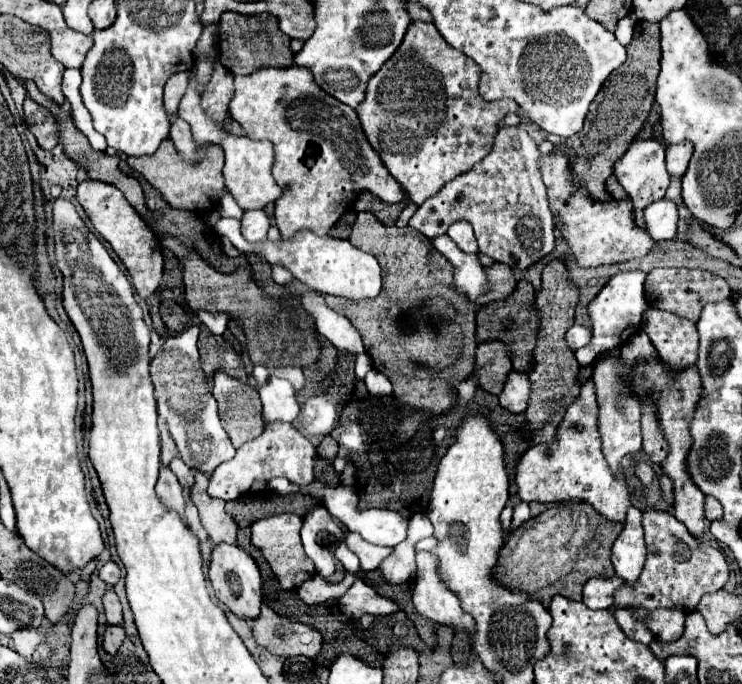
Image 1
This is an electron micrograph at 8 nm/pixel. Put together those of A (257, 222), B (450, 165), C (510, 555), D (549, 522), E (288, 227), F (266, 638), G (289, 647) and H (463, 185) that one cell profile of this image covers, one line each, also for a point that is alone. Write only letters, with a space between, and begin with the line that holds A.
A
B
C D
E
F G
H

